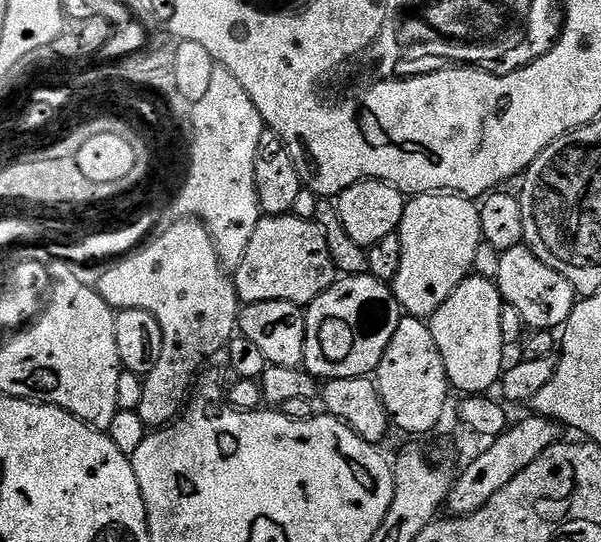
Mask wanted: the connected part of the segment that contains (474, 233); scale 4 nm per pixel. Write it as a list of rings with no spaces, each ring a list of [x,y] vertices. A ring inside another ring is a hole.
[[[448,192],[419,194],[406,201],[399,231],[403,244],[403,256],[399,264],[399,272],[391,284],[393,295],[406,315],[426,320],[432,318],[433,313],[443,304],[443,300],[447,300],[447,296],[451,296],[451,292],[459,288],[462,280],[474,273],[475,252],[483,241],[479,224],[480,215],[478,203],[460,194]]]

